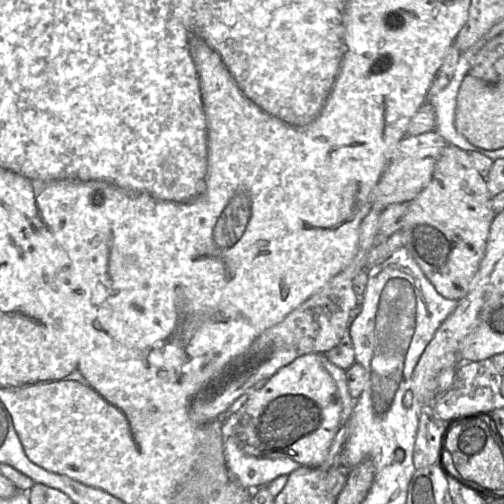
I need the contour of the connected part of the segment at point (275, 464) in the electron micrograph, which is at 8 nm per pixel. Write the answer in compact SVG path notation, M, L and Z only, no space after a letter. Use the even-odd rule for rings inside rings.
M235 437L226 439L223 453L229 473L246 489L267 487L277 477L288 476L301 467L299 463L289 459L263 459L248 455Z

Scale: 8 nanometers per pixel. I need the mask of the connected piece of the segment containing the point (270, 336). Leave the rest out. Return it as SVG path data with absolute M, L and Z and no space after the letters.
M372 205L369 213L363 218L356 255L345 269L281 322L260 334L247 350L233 358L192 396L188 405L188 415L196 426L202 427L226 414L229 407L245 392L253 390L256 383L270 379L296 358L306 354L325 354L340 343L348 327L350 313L359 304L359 297L353 289L353 279L359 272L367 271L368 253L379 233L381 211L376 205Z

